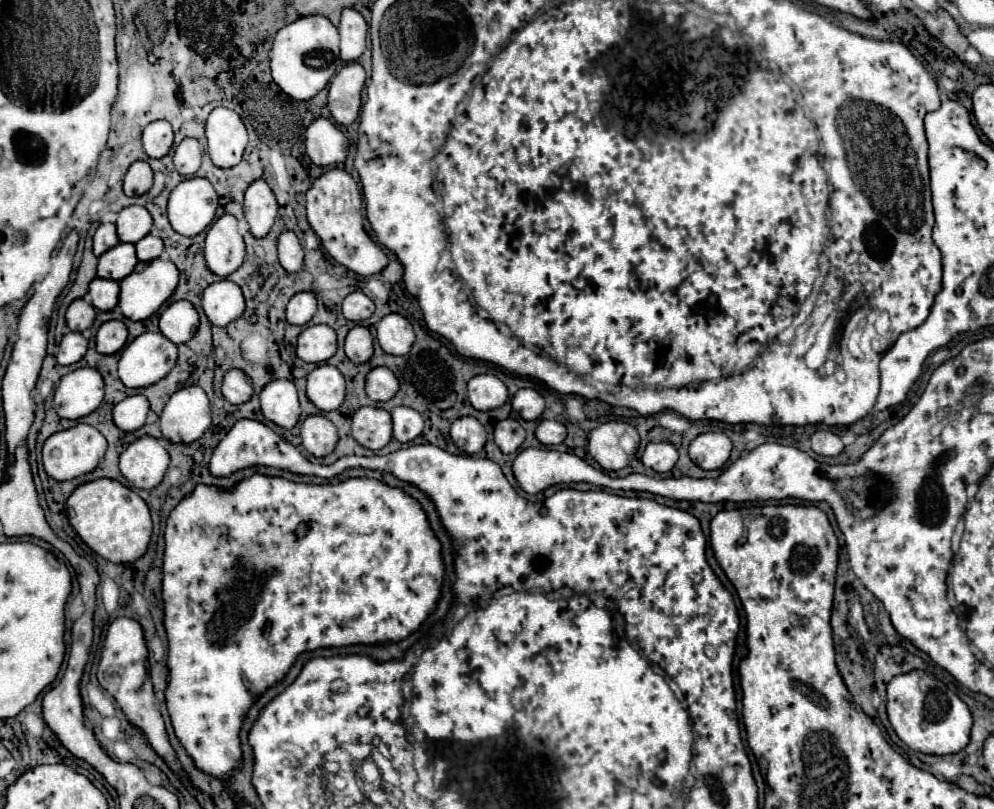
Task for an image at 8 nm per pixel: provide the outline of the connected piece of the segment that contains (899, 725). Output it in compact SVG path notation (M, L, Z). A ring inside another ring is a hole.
M913 670L893 678L887 686L887 714L897 736L911 748L923 754L957 754L969 744L973 726L967 704L951 692L941 680L923 670Z

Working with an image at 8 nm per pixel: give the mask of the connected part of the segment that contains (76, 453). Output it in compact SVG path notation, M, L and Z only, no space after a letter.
M77 424L69 430L61 430L47 438L43 446L43 466L45 466L45 472L57 482L73 480L93 472L99 460L105 456L105 450L107 450L107 440L99 430L95 430L89 424Z

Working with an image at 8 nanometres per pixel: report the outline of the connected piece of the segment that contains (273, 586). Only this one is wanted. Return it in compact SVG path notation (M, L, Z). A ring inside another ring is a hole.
M255 474L255 476L251 476L251 478L249 478L249 480L243 480L243 482L239 482L239 484L237 484L237 488L235 488L235 490L233 490L233 492L223 492L223 490L219 490L219 488L215 488L215 486L203 486L203 484L199 484L199 486L197 486L197 488L195 488L195 490L193 490L193 492L191 492L191 494L189 494L189 496L187 496L187 498L183 498L183 500L181 500L181 502L179 502L179 504L177 504L177 506L175 506L175 508L173 508L173 512L171 512L171 514L169 514L169 518L167 518L167 528L165 528L165 560L163 560L163 602L165 602L165 630L167 630L167 638L169 638L169 654L167 654L167 666L169 666L169 686L167 686L167 710L169 710L169 716L171 716L171 722L173 722L173 728L175 728L175 734L177 734L177 738L179 738L179 742L181 742L181 744L183 744L183 746L185 746L185 750L187 750L187 754L189 754L189 756L191 756L191 758L193 758L193 760L195 760L195 766L197 766L197 768L199 768L199 770L203 770L203 772L207 772L207 774L211 774L211 776L215 776L215 778L221 778L221 780L227 780L227 778L229 778L229 776L231 776L231 774L233 774L233 772L235 772L235 770L239 770L239 768L241 768L241 742L239 742L239 730L241 730L241 722L243 722L243 714L245 714L245 712L247 712L247 706L251 706L251 702L253 702L253 700L255 700L255 698L257 698L257 696L259 696L259 694L261 694L261 692L265 692L265 690L267 690L267 688L269 688L269 686L273 686L273 684L275 684L275 682L279 682L279 680L281 680L281 678L283 678L283 676L285 676L285 674L287 674L287 670L289 670L289 668L291 668L291 666L293 666L293 662L295 662L295 658L297 658L297 656L299 656L299 654L301 654L301 652L303 652L303 650L317 650L317 648L329 648L329 646L347 646L347 644L357 644L357 642L359 642L359 644L379 644L379 642L397 642L397 640L403 640L403 638L407 638L407 636L409 636L409 634L411 634L411 632L415 632L415 630L417 630L417 628L419 628L419 626L421 626L421 624L423 624L423 620L425 620L425 618L427 618L427 616L429 616L429 614L431 614L431 612L433 612L433 610L435 610L435 604L437 604L437 598L439 598L439 590L441 590L441 586L443 586L443 562L441 562L441 544L439 544L439 540L437 540L437 538L435 538L435 534L433 534L433 532L431 532L431 528L429 528L429 522L427 522L427 516L425 516L425 512L423 512L423 508L421 508L421 506L419 506L419 502L417 502L417 500L415 500L415 498L411 498L411 496L407 496L407 494L405 494L405 492L403 492L403 490L399 490L399 488L391 488L391 486L387 486L387 484L383 484L383 482L377 482L377 480L371 480L371 478L351 478L351 480L345 480L345 482L339 482L339 484L325 484L325 486L311 486L311 484L295 484L295 482L289 482L289 480L285 480L285 478L269 478L269 476L263 476L263 474ZM297 522L303 522L303 532L299 532L299 530L297 530L297 526L299 526L299 524L297 524ZM229 572L233 572L233 574L235 574L235 580L233 580L233 584L231 584L231 586L229 586L229 588L227 588L227 582L229 582L229 580L225 580L225 578L229 578ZM223 616L225 616L225 620L227 620L227 622L225 622L225 620L223 620L223 622L221 622L221 636L209 636L209 626L211 626L211 628L219 628L219 618L223 618Z

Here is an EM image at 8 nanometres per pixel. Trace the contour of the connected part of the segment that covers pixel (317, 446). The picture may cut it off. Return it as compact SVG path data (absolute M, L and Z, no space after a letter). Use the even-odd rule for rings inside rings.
M307 416L301 426L301 440L307 452L311 452L317 458L325 458L335 450L335 444L339 440L337 428L325 418L325 416Z

